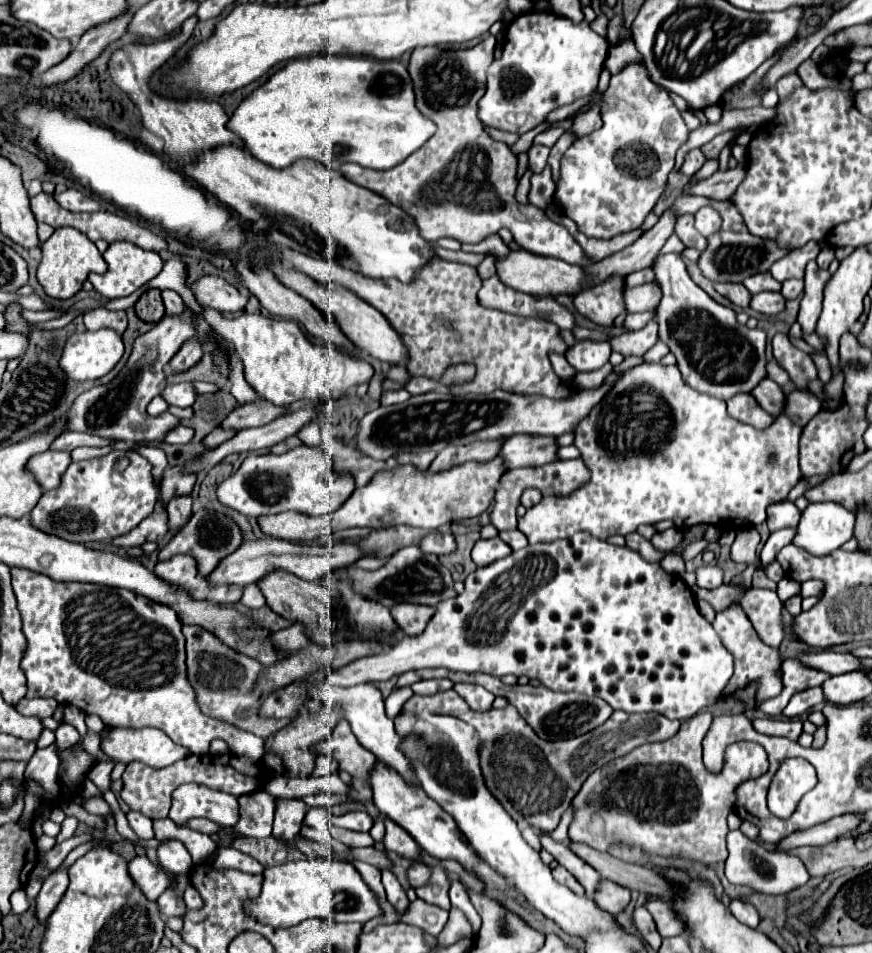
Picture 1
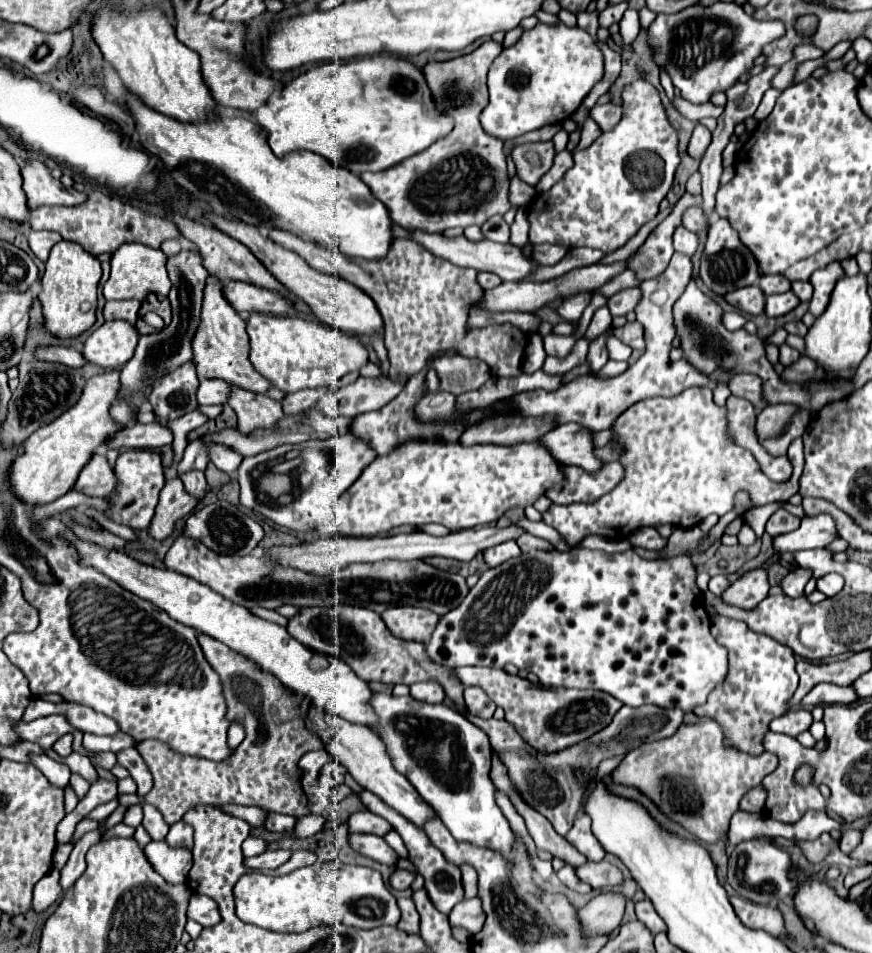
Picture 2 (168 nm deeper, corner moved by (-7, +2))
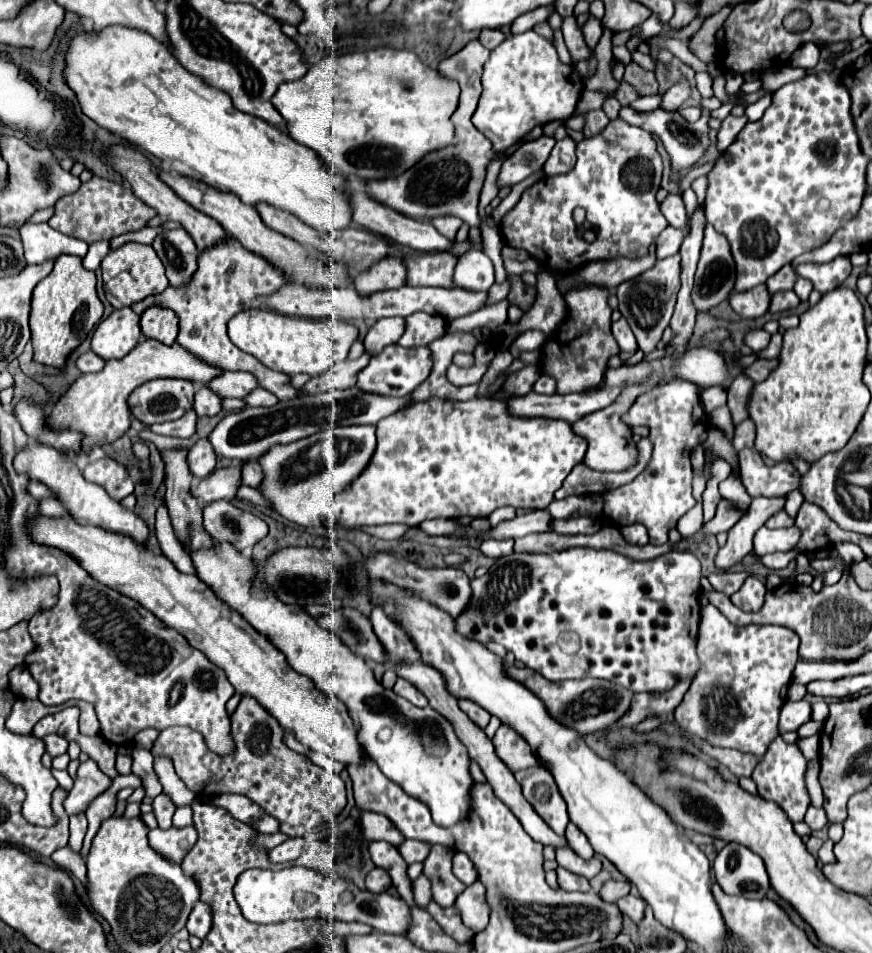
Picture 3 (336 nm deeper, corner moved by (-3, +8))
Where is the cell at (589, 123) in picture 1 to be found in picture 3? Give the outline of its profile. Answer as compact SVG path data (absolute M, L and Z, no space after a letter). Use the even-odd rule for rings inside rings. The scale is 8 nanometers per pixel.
M629 106L621 108L619 112L619 118L633 124L633 126L639 126L651 134L655 134L663 148L667 150L669 154L669 160L671 160L671 172L673 174L679 174L683 170L689 170L691 166L695 166L703 154L707 152L709 148L709 126L707 122L703 122L701 118L695 122L695 124L689 124L687 120L683 120L677 112L665 112L665 110L653 110L653 112L635 112L631 110Z

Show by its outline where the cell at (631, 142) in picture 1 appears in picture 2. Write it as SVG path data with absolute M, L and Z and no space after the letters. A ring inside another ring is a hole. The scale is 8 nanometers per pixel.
M635 80L623 90L623 118L619 124L603 132L589 148L573 152L573 166L565 176L547 192L537 194L529 204L529 240L535 244L563 244L567 248L589 246L599 248L605 254L621 248L631 236L639 232L643 224L653 220L659 212L659 202L667 196L679 158L679 134L667 118L659 90L647 80Z

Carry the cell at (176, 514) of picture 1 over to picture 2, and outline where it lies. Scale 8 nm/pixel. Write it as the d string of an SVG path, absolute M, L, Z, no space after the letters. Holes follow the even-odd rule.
M191 470L191 472L185 472L181 476L183 480L183 486L187 488L187 494L191 494L193 498L203 498L205 492L207 492L207 482L205 482L205 476L203 472L197 472L197 470Z

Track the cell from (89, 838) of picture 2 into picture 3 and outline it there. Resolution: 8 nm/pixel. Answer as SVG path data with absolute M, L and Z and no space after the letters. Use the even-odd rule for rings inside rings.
M85 812L69 816L69 832L71 832L69 846L71 846L71 850L79 852L81 844L83 844L83 838L85 838L85 832L87 832L87 816L85 816Z

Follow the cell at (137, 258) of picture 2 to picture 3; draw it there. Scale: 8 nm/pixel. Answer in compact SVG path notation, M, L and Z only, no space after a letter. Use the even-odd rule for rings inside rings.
M129 242L129 244L123 244L121 248L111 250L101 262L101 272L103 272L105 296L111 302L111 306L117 310L123 306L131 306L151 294L159 294L169 286L169 280L165 276L165 268L159 256L151 246L145 246L145 244Z

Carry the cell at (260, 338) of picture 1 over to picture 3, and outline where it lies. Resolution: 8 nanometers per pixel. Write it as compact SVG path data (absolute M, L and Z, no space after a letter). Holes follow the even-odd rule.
M249 308L229 320L229 338L237 348L253 354L263 366L289 376L295 376L299 372L319 376L327 372L335 362L347 358L349 348L357 336L357 328L349 322L341 322L335 318L295 318L267 308Z

